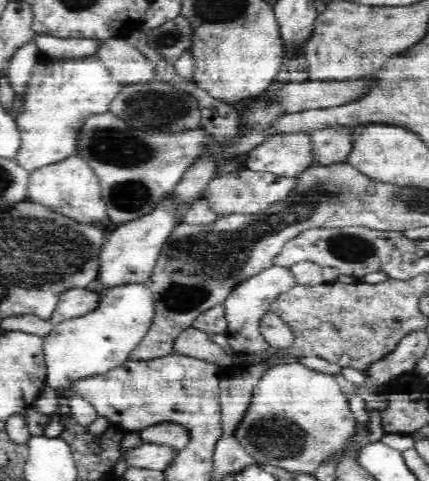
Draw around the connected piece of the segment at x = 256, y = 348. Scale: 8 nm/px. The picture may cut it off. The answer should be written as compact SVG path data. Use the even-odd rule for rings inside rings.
M272 268L265 270L254 278L244 279L221 303L224 306L227 319L225 334L228 338L229 348L237 353L256 355L256 352L265 351L268 342L259 330L261 317L271 309L271 303L282 291L295 285L293 277L286 268Z

